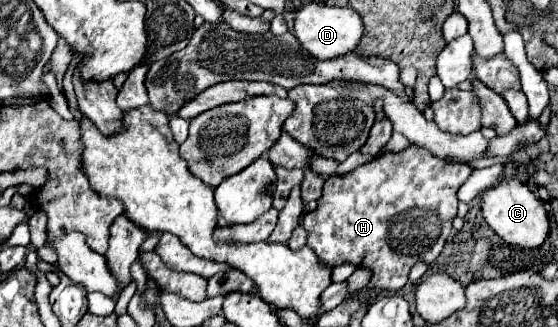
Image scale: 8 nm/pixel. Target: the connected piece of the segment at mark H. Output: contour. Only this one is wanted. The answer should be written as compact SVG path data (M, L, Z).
M409 146L397 154L381 154L375 160L355 168L345 176L329 176L323 186L323 196L315 212L305 214L303 228L307 230L307 246L317 258L329 266L353 264L369 268L373 278L367 288L399 290L407 284L407 274L413 264L431 264L443 250L451 222L457 214L457 190L471 176L469 164L447 164L419 146Z

